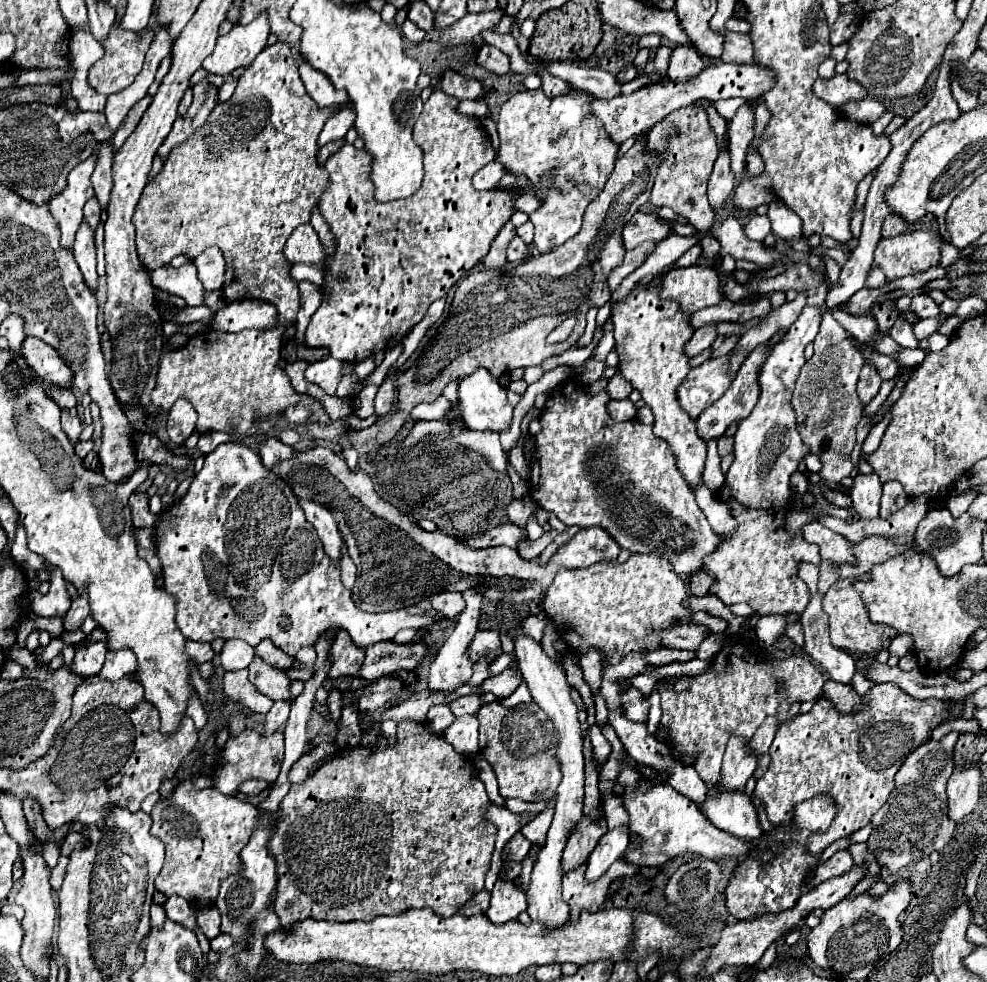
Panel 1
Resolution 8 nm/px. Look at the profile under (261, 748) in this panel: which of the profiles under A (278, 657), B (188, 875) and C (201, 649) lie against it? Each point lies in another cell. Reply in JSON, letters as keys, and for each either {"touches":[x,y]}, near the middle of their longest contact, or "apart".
{"A":"apart","B":{"touches":[222,792]},"C":"apart"}

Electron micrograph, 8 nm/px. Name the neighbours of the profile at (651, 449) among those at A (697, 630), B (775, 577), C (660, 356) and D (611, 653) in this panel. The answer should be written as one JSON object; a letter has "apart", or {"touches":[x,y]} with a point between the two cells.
{"A":"apart","B":{"touches":[710,552]},"C":{"touches":[673,455]},"D":{"touches":[662,558]}}

